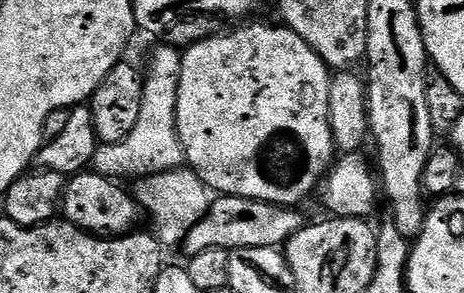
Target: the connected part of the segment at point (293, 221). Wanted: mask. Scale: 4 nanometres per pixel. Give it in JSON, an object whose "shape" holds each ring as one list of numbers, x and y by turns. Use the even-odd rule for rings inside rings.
{"shape":[[219,195,211,202,211,208,189,231,183,240,182,252,188,258,201,255,201,251,209,251,209,247,222,249,244,249,245,247,283,247,293,235,305,228,305,220,299,214,300,210,286,205,274,205,268,201,254,201,248,197,229,197]]}

